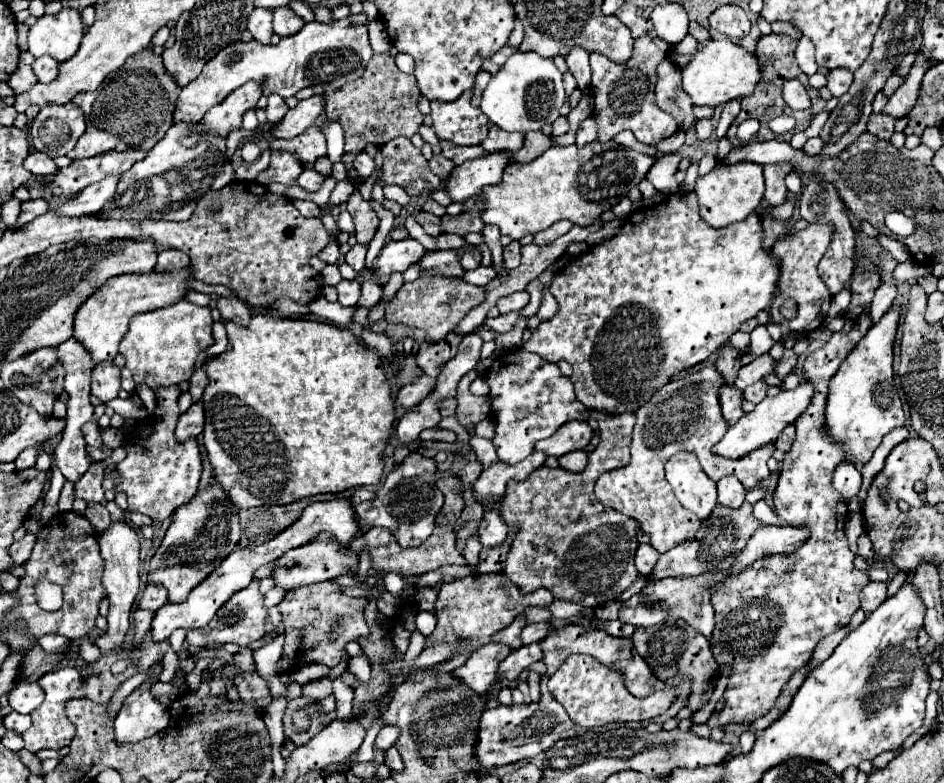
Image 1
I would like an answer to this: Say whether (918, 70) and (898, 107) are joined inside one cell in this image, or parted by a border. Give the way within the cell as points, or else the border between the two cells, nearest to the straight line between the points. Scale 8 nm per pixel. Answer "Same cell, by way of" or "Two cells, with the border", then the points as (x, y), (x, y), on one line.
Same cell, by way of (896, 102)

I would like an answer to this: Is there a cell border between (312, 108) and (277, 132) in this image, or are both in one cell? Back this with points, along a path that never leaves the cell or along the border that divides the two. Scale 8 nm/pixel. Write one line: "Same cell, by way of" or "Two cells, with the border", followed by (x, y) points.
Same cell, by way of (294, 118)

